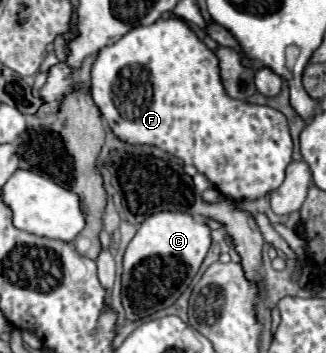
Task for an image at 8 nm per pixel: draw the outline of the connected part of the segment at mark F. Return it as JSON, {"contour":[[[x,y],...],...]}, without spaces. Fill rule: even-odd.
{"contour":[[[160,18],[150,26],[138,26],[132,28],[126,36],[122,36],[122,40],[118,40],[112,46],[106,46],[98,52],[98,108],[104,116],[104,120],[110,124],[112,132],[130,142],[130,144],[150,144],[150,146],[158,146],[164,152],[170,152],[172,156],[184,160],[186,164],[194,164],[198,168],[198,172],[206,174],[210,178],[210,182],[224,194],[230,196],[232,200],[254,200],[260,198],[264,194],[270,194],[272,190],[276,190],[282,182],[284,182],[284,170],[292,160],[292,138],[288,132],[288,122],[286,116],[274,108],[268,106],[254,106],[242,100],[234,100],[226,94],[222,78],[220,78],[220,64],[218,64],[218,56],[188,28],[188,24],[182,18]]]}

